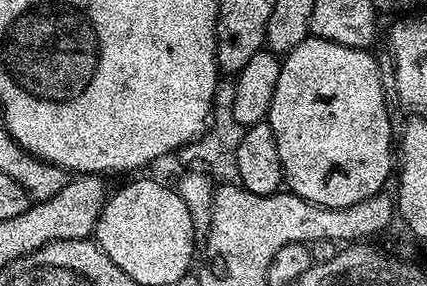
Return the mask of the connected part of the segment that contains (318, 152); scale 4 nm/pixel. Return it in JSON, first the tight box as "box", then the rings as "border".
{"box":[268,35,396,209],"border":[[[311,35],[300,43],[300,47],[285,54],[281,63],[280,79],[276,83],[276,95],[272,95],[268,120],[272,135],[276,135],[276,151],[280,151],[285,188],[300,199],[333,209],[352,207],[383,192],[396,165],[396,137],[390,134],[392,111],[386,106],[384,91],[380,87],[375,54]]]}

